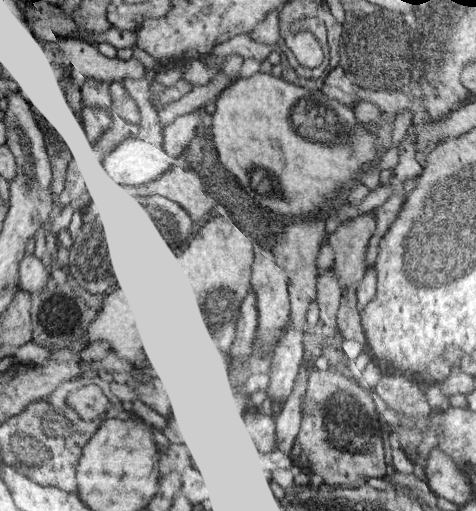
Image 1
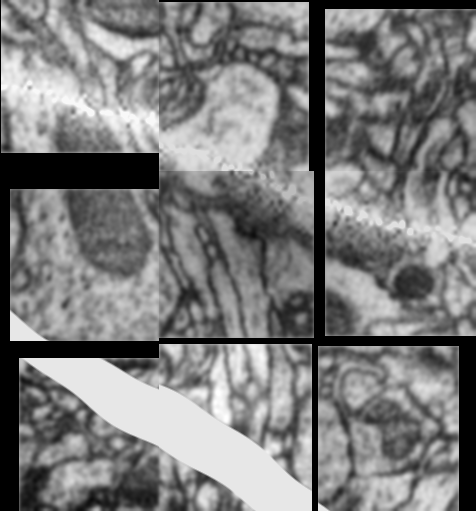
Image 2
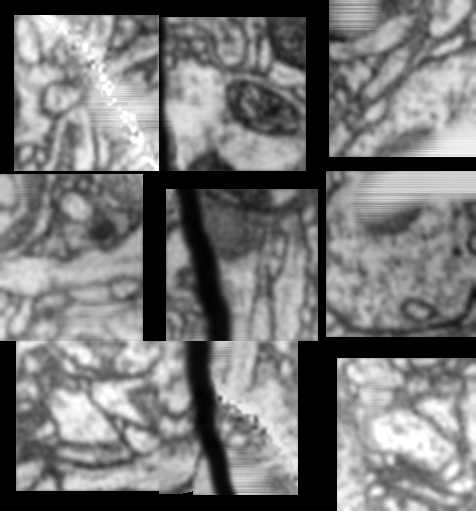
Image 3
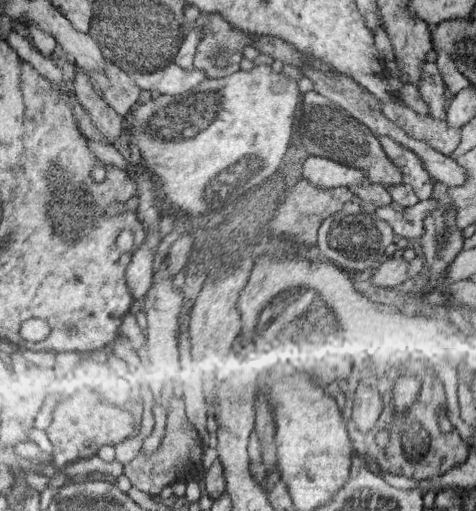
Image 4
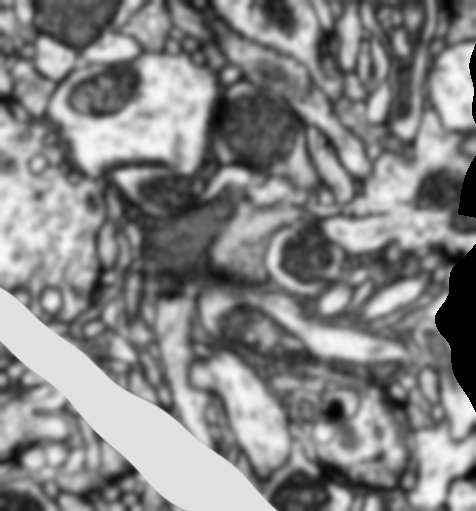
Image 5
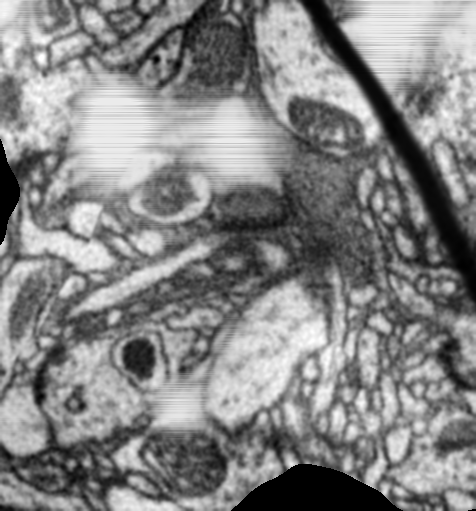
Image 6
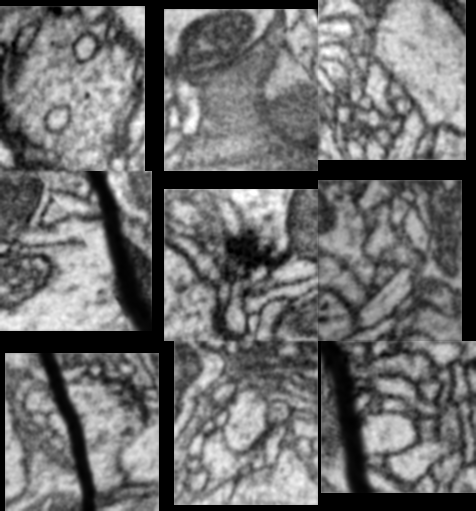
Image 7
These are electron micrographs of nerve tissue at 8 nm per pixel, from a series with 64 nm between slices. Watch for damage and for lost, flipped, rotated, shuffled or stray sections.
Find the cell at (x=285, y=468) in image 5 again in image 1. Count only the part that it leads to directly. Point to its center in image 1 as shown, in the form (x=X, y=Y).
(x=47, y=504)

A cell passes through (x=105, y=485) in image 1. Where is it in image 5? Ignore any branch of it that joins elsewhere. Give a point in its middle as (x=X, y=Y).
(x=258, y=424)

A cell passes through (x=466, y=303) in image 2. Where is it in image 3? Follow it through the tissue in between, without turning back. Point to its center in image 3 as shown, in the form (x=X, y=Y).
(x=52, y=244)

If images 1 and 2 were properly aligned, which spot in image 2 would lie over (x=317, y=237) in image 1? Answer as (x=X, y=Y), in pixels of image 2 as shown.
(x=209, y=214)

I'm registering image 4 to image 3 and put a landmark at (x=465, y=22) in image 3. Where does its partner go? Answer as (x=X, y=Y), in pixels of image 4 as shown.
(x=19, y=33)

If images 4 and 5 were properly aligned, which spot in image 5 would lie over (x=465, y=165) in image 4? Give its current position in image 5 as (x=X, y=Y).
(x=381, y=166)

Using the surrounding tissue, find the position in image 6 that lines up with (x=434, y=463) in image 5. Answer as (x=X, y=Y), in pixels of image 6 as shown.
(x=15, y=411)

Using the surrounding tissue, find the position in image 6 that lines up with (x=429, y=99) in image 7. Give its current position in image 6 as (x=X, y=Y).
(x=281, y=378)

